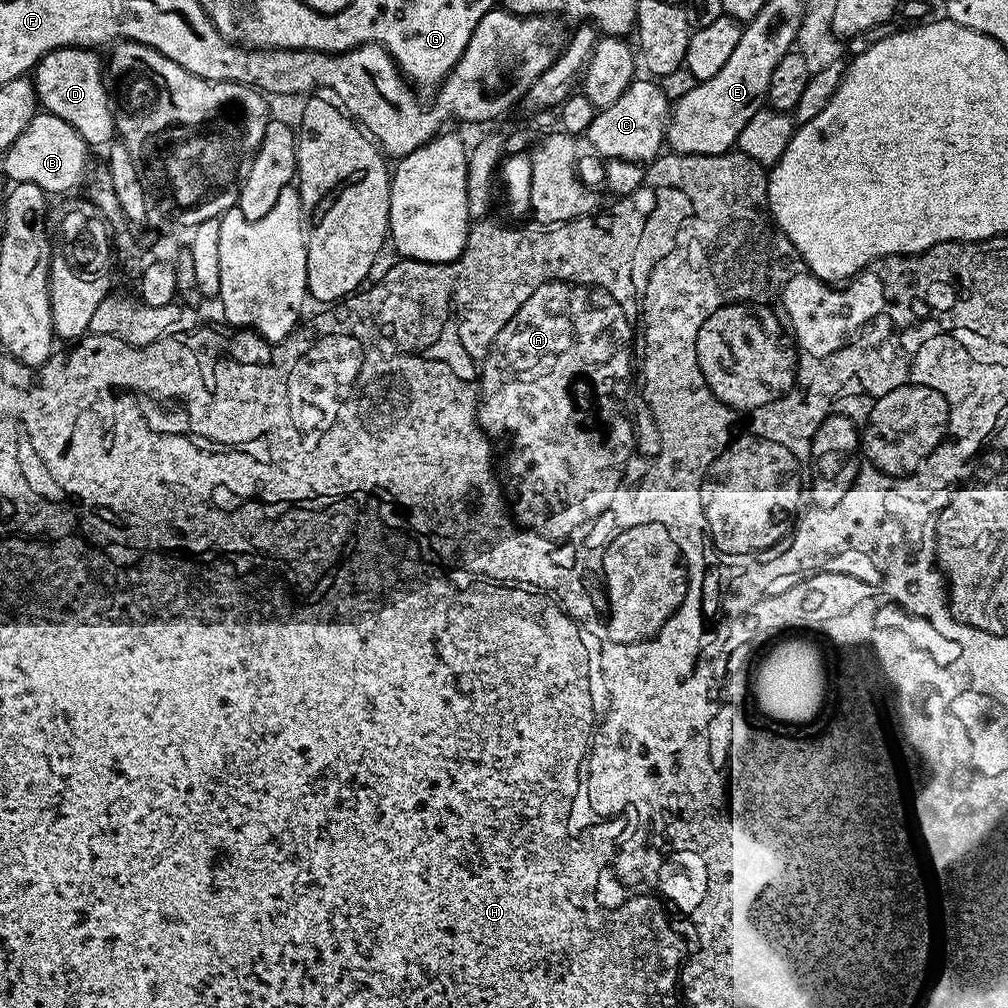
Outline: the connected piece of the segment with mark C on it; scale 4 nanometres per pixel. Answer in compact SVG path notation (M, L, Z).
M634 79L616 102L599 109L586 133L586 140L592 143L593 150L608 160L604 168L612 172L608 176L608 188L612 192L618 191L624 180L624 188L628 191L625 193L635 193L639 189L636 187L645 183L648 165L656 161L666 144L670 101L655 79L643 79Z

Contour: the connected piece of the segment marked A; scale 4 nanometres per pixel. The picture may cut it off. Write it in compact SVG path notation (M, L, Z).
M547 280L542 286L532 289L532 293L516 308L514 318L498 330L492 339L482 361L484 373L478 379L478 407L476 419L489 437L508 435L512 439L512 449L508 452L508 476L516 483L516 512L514 520L517 525L528 530L535 530L541 536L559 542L563 536L571 534L583 524L591 525L614 502L616 491L624 479L624 469L634 455L634 424L624 413L624 399L628 396L628 379L634 376L634 329L626 318L624 307L604 288L590 284L570 284L567 280Z

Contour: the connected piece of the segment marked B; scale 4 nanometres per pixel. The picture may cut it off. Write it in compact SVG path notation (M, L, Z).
M41 111L32 119L30 126L26 126L26 130L22 130L18 138L14 138L8 151L3 153L2 160L12 171L11 179L15 183L30 182L46 194L68 194L72 192L71 188L78 187L80 183L81 187L85 183L84 171L88 168L88 152L90 146L80 137L78 130L70 126L70 122Z

